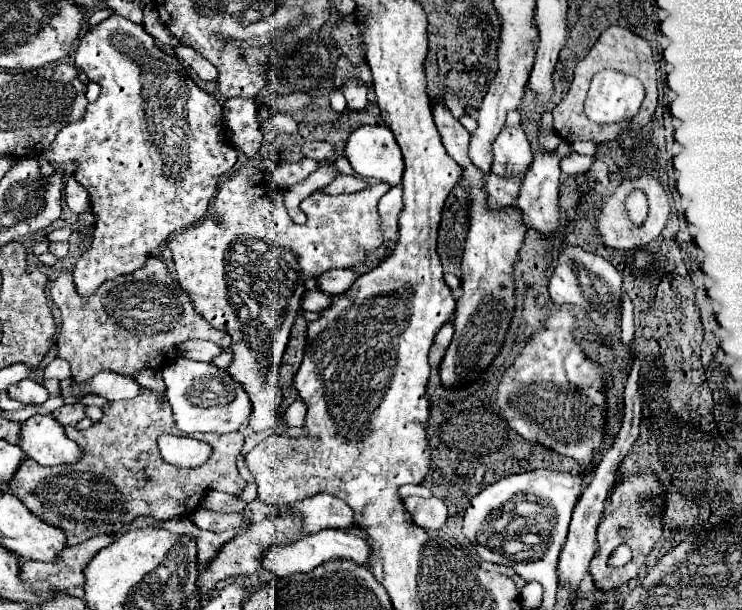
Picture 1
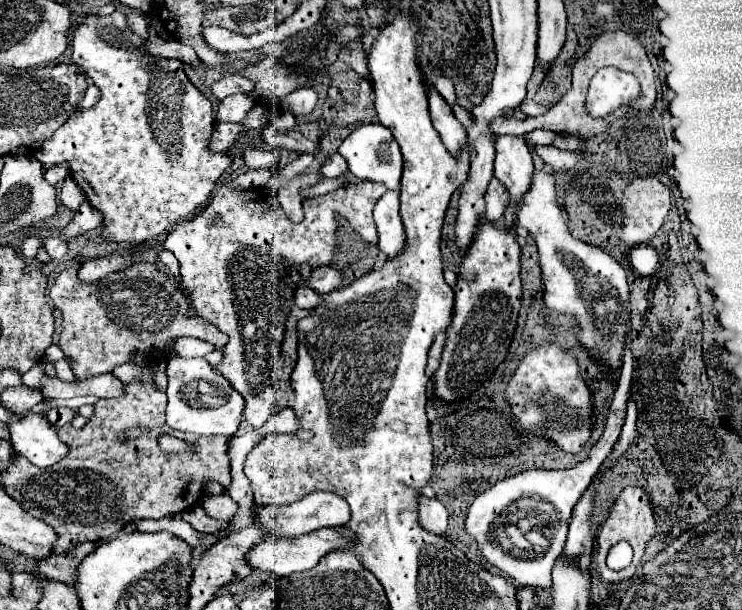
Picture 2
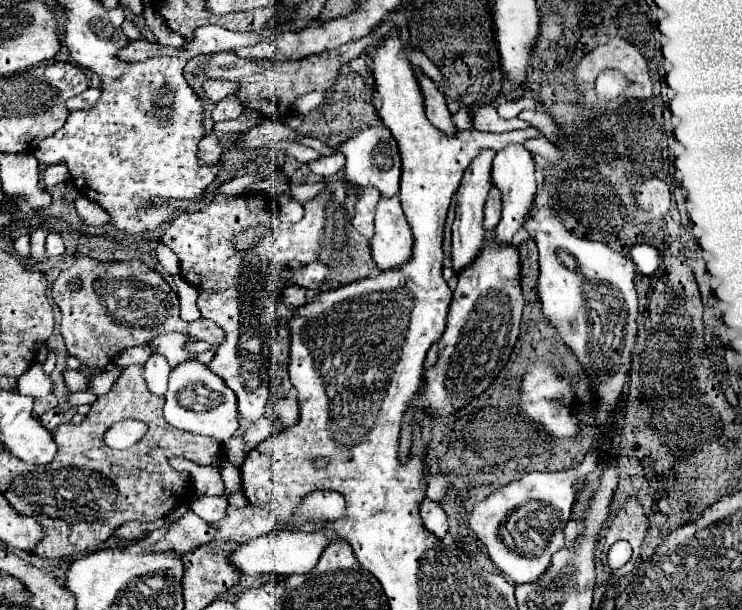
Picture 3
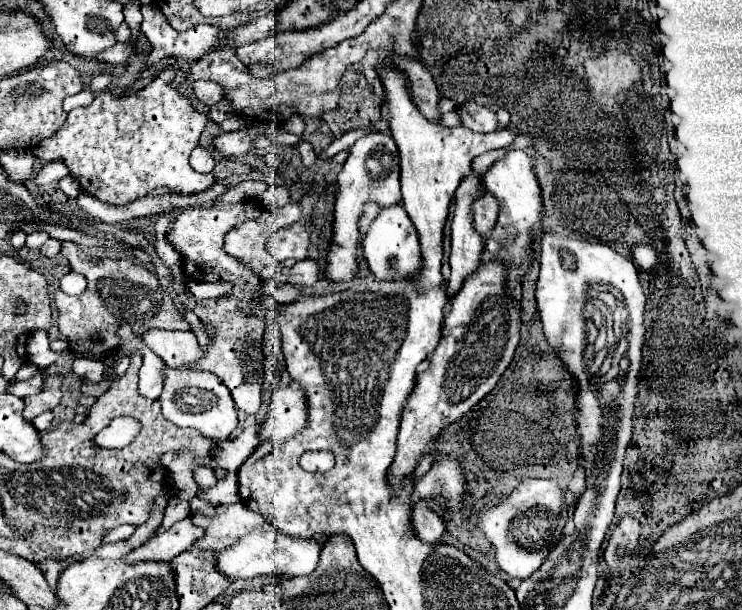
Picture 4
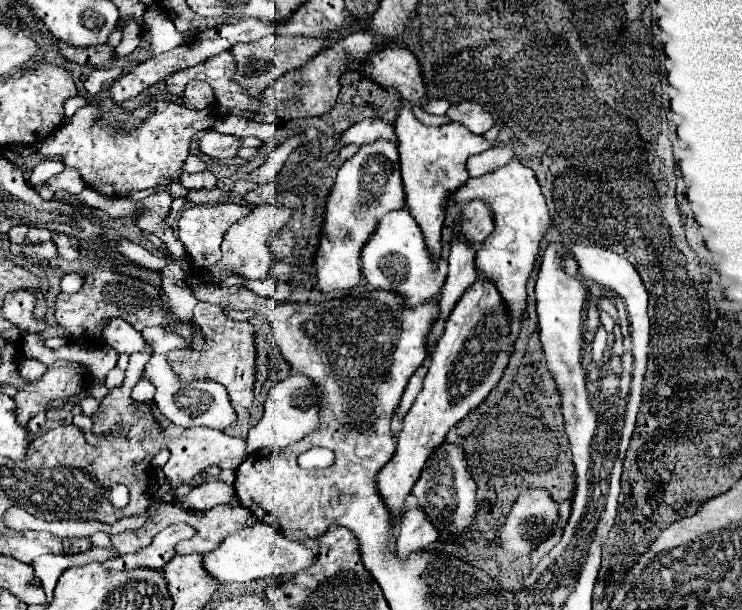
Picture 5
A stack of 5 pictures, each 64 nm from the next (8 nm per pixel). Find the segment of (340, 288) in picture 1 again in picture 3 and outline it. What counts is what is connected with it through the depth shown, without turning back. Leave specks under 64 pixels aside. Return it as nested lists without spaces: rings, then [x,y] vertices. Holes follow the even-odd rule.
[[[312,262],[304,268],[304,272],[292,272],[290,282],[304,286],[308,290],[320,292],[322,286],[326,284],[326,274],[328,274],[328,266],[322,262]]]

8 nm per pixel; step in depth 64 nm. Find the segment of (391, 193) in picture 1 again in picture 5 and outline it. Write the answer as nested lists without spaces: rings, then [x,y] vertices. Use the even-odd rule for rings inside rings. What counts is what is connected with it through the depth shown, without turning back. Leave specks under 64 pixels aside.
[[[408,208],[388,212],[376,226],[374,234],[362,248],[362,270],[372,288],[390,288],[404,296],[404,304],[422,304],[432,296],[438,296],[448,274],[447,261],[439,258],[438,268],[424,248],[422,232]]]

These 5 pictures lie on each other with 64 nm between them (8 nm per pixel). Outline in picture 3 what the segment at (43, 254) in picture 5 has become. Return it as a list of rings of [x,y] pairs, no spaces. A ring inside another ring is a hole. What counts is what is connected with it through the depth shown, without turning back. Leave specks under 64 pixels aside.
[[[50,232],[48,234],[48,240],[46,240],[46,256],[48,258],[54,258],[54,256],[62,256],[64,254],[64,242],[62,242],[62,238],[58,236],[58,234],[54,234],[54,232]]]

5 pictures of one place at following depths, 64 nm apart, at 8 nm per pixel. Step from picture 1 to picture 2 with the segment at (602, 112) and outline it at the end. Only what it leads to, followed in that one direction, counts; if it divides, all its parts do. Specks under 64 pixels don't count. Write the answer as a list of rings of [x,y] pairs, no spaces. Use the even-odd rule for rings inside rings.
[[[600,68],[590,82],[586,110],[592,118],[614,116],[620,108],[632,108],[640,96],[640,84],[618,68]]]

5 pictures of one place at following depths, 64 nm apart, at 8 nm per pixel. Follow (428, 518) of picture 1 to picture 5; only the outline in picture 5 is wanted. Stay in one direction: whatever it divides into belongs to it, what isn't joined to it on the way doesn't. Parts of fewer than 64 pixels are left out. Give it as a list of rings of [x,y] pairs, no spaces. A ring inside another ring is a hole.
[[[410,508],[402,514],[400,530],[398,530],[398,552],[408,554],[412,550],[422,550],[428,544],[436,542],[440,536],[438,526],[428,520],[426,512],[422,508]]]

